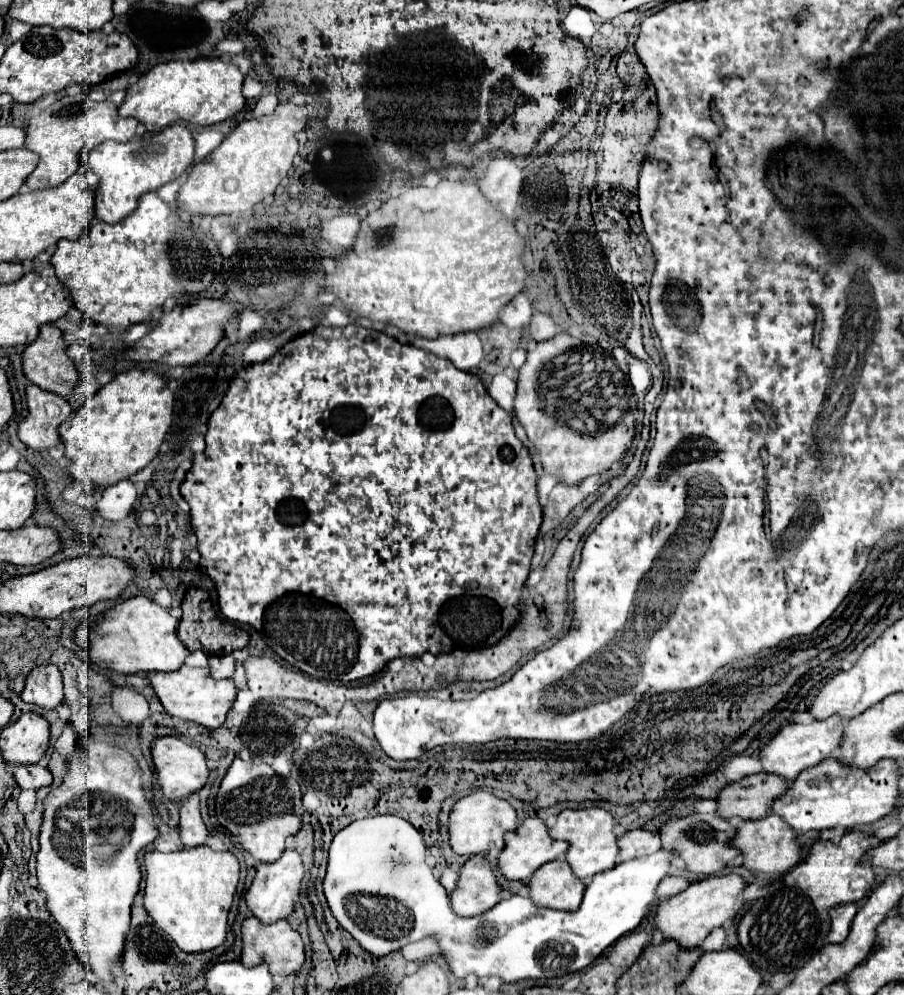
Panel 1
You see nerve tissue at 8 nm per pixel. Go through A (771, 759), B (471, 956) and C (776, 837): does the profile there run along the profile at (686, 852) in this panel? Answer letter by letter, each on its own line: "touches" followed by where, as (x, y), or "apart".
A: apart
B: touches (669, 850)
C: touches (734, 846)

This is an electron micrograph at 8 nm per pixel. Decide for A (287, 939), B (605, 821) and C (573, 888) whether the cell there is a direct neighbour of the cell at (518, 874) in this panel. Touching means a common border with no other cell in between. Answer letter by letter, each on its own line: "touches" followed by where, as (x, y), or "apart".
A: apart
B: touches (560, 839)
C: touches (542, 865)

